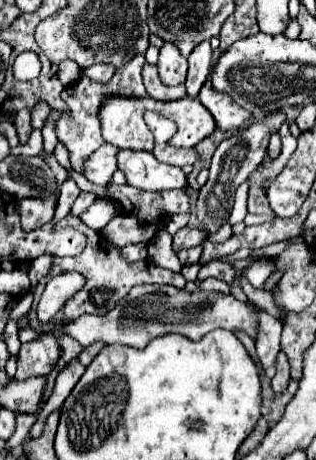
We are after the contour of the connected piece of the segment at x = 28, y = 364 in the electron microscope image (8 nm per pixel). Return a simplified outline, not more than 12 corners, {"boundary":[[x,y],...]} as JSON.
{"boundary":[[52,334],[18,352],[16,380],[46,376],[58,360]]}

